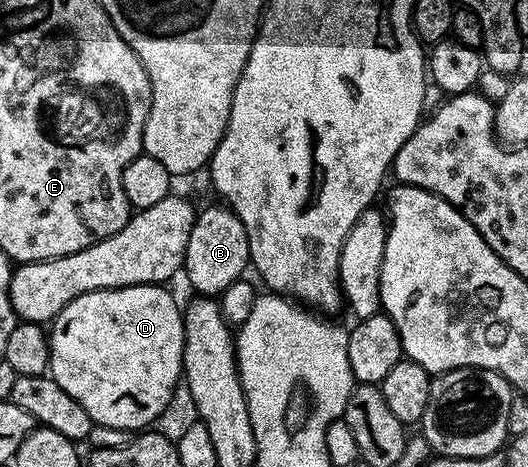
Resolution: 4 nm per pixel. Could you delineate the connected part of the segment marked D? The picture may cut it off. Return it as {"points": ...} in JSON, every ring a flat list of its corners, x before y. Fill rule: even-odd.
{"points":[[130,285,120,289,98,289,92,293,81,295,73,303,69,303,59,313,58,317,49,325,49,344,51,346,51,363,49,376,51,376,61,388,69,391,85,407,92,422,96,426,104,425,107,429,135,429,131,431,143,431,148,428,150,421,155,421,167,409,171,396,175,393,175,384,180,384,183,372,183,315,181,305,175,302,173,294,163,285]]}

